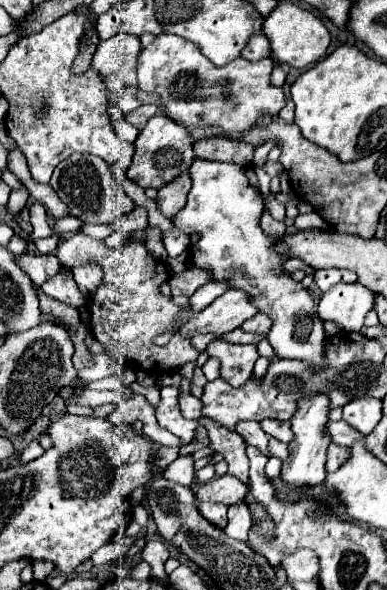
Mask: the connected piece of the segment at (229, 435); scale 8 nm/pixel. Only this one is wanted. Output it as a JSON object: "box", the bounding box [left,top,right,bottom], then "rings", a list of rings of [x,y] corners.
{"box":[200,417,248,483],"rings":[[[202,417],[200,423],[208,429],[208,437],[210,437],[210,449],[214,453],[220,453],[224,457],[224,461],[228,463],[228,473],[232,473],[234,477],[238,477],[240,481],[246,483],[246,471],[248,471],[248,459],[246,459],[246,441],[242,439],[242,435],[238,435],[236,431],[222,431],[222,427],[214,427],[214,423],[210,423],[210,419]]]}

